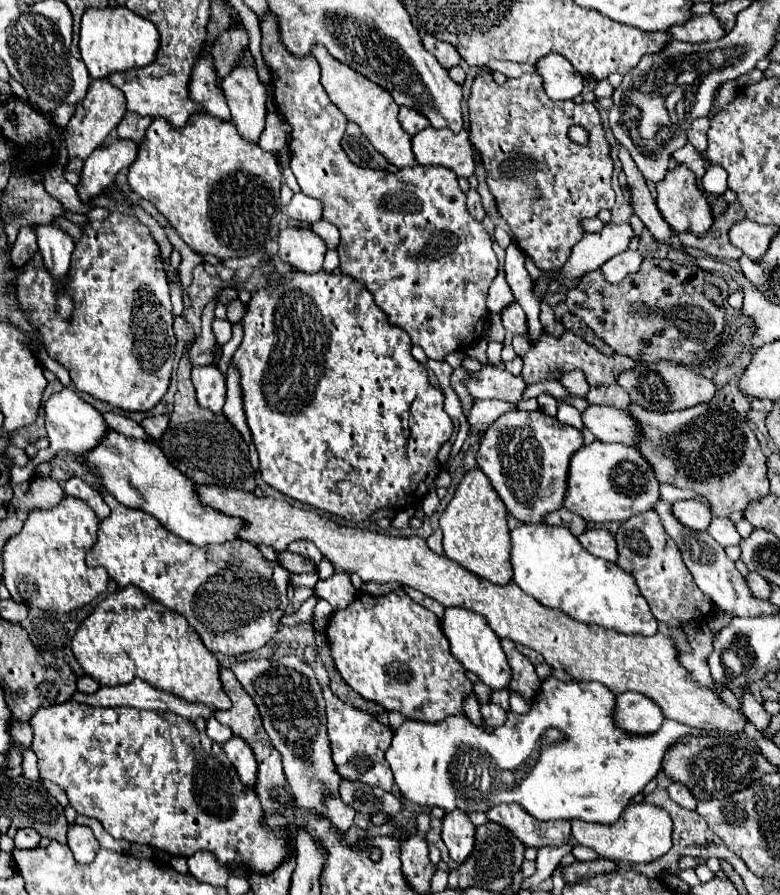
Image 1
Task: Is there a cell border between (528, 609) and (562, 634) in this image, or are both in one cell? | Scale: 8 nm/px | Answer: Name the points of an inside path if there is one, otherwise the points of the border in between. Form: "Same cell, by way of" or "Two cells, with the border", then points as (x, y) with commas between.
Same cell, by way of (543, 620)

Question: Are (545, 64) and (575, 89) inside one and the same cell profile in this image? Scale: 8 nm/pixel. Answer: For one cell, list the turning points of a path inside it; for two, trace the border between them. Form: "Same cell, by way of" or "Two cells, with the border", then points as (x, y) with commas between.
Same cell, by way of (565, 75)

